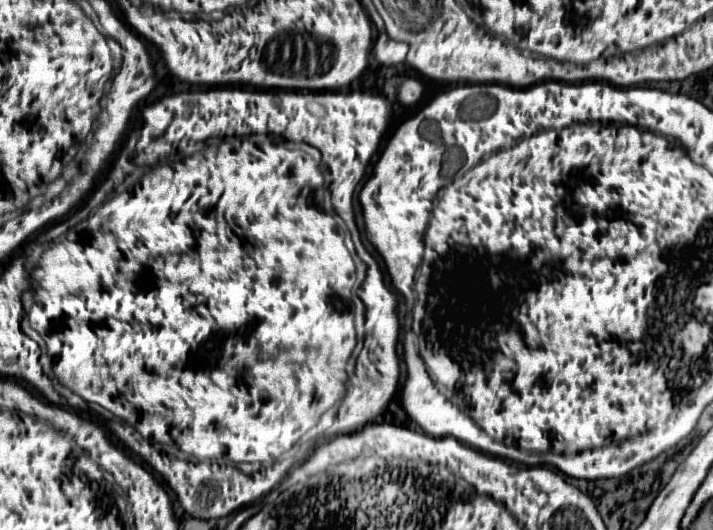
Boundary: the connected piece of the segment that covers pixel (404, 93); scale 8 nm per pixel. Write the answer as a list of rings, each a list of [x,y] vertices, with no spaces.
[[[408,78],[402,82],[400,90],[398,90],[398,98],[402,104],[416,104],[422,98],[422,84],[416,78]]]

